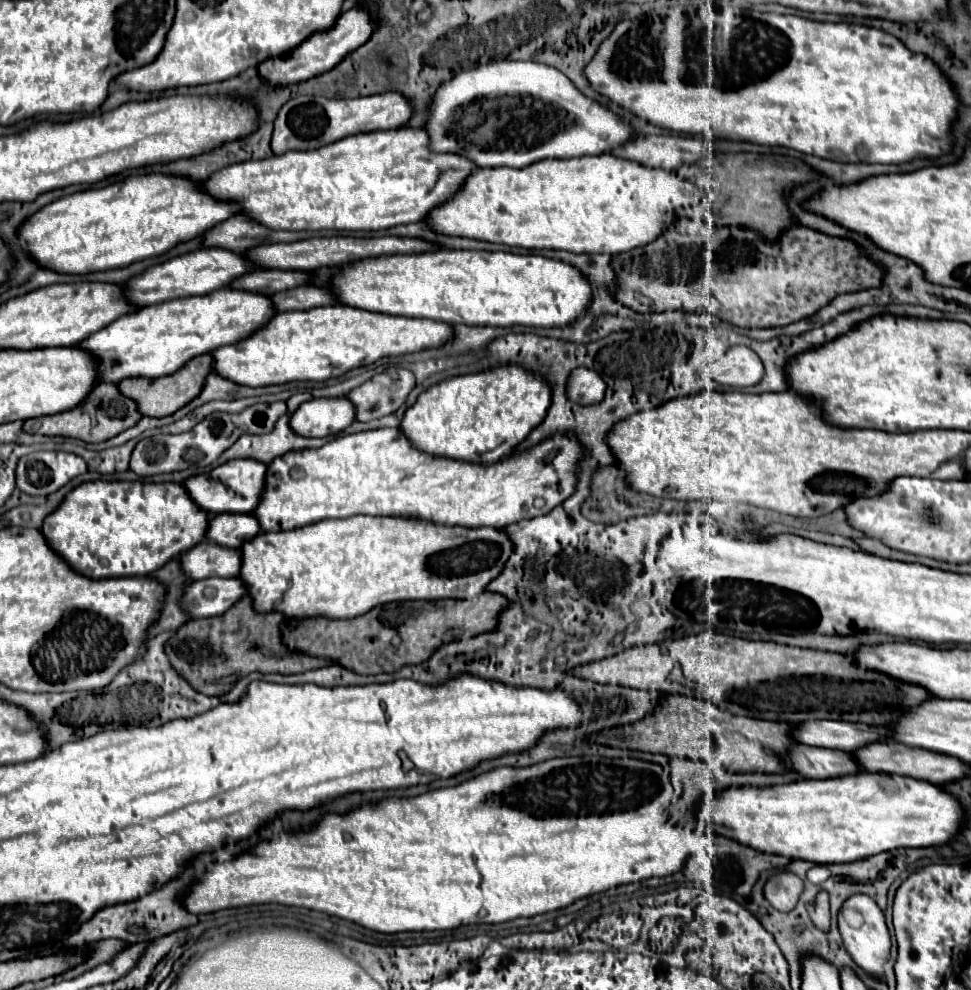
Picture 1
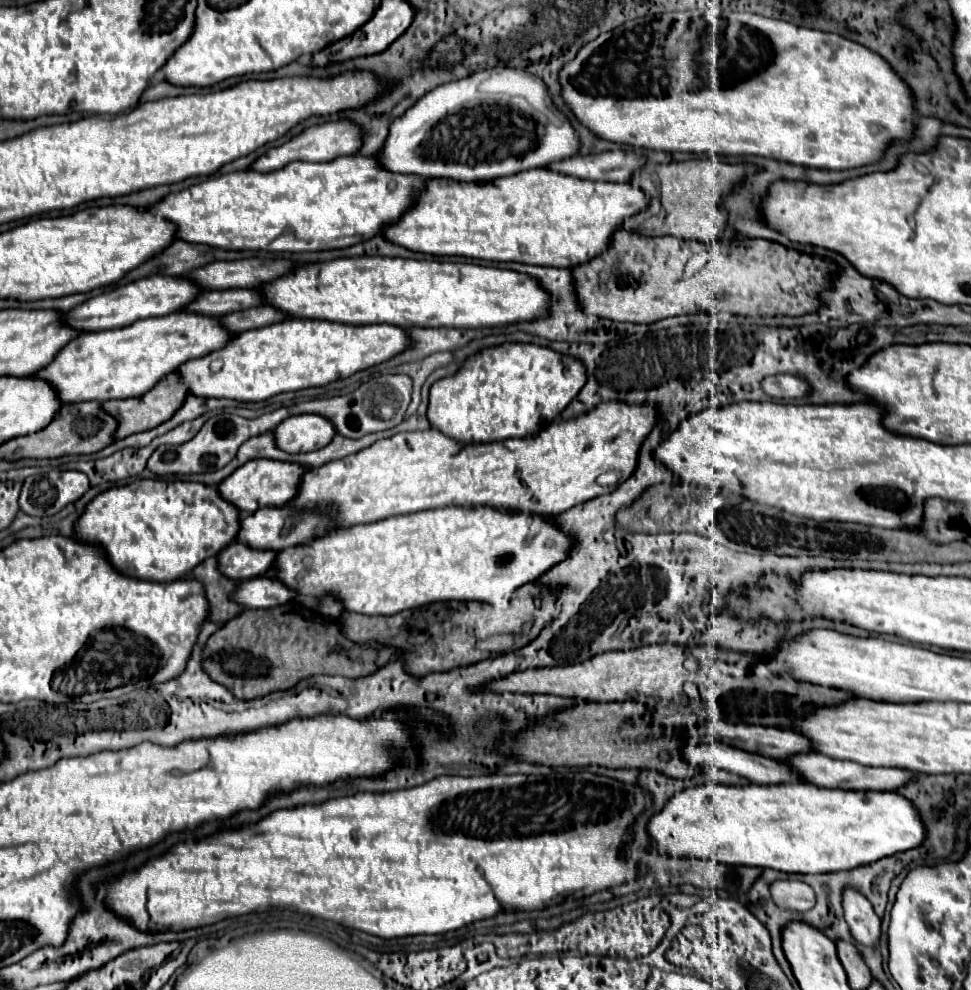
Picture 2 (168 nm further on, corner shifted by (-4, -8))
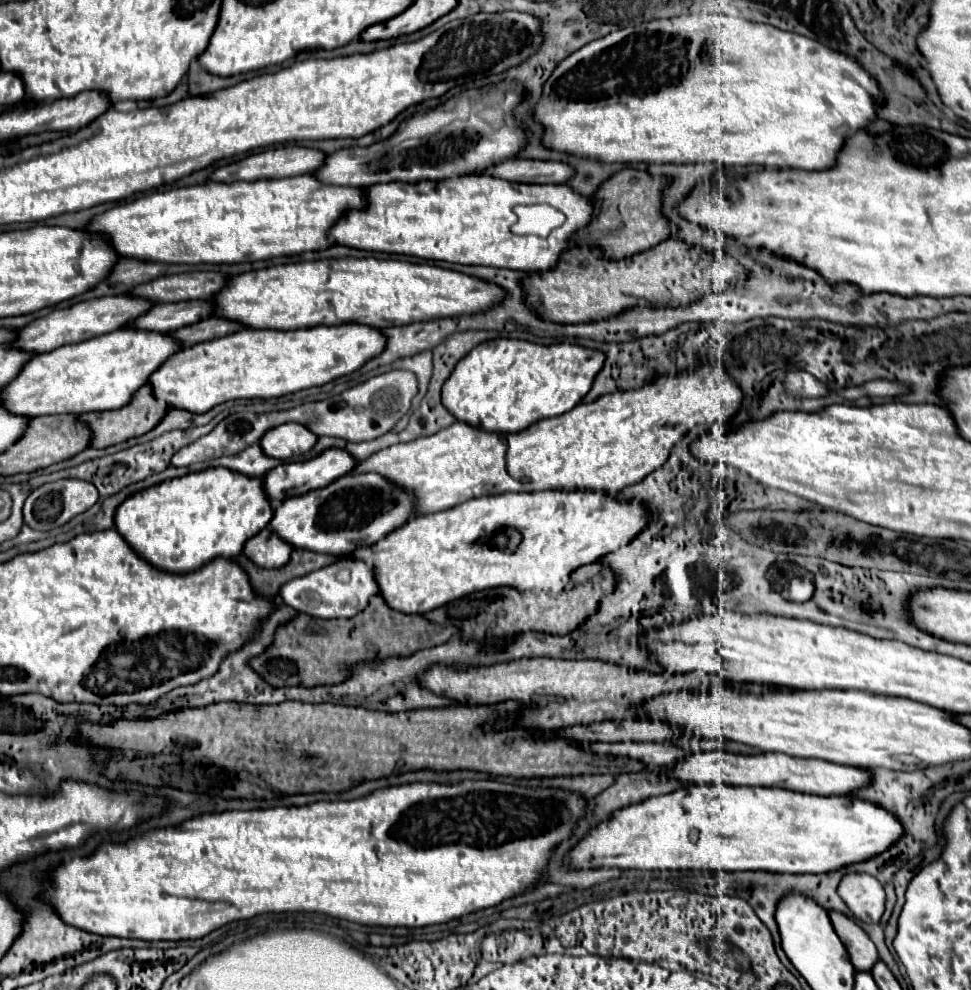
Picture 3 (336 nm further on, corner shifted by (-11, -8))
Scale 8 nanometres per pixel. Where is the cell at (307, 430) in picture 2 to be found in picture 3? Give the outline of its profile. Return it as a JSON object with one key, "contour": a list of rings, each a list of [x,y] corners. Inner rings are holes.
{"contour":[[[281,424],[275,426],[275,430],[269,430],[263,438],[261,438],[261,446],[263,452],[267,456],[279,458],[279,460],[287,460],[289,456],[301,456],[305,452],[309,452],[315,444],[315,434],[309,432],[305,426],[301,424]]]}

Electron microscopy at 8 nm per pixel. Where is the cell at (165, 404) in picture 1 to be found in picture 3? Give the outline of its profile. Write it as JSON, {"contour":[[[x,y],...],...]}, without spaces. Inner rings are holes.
{"contour":[[[143,386],[143,390],[139,390],[139,394],[135,394],[135,398],[131,398],[131,402],[119,410],[107,410],[107,412],[91,412],[91,414],[83,414],[79,416],[79,422],[91,426],[91,448],[107,448],[119,442],[125,442],[129,438],[141,436],[149,430],[153,430],[153,426],[157,426],[163,418],[163,414],[167,412],[167,406],[163,402],[157,402],[151,396],[151,386]]]}

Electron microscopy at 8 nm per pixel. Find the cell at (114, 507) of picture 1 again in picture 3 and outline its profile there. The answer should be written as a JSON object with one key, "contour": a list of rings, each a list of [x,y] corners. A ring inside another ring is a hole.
{"contour":[[[221,466],[165,480],[129,496],[117,508],[115,528],[155,568],[185,574],[217,556],[239,556],[245,542],[259,534],[271,518],[273,508],[261,478],[243,478]]]}

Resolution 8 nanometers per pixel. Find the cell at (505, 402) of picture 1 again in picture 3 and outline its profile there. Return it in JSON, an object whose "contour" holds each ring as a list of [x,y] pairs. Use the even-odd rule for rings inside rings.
{"contour":[[[509,338],[487,340],[475,346],[465,358],[457,362],[451,378],[443,386],[443,404],[457,420],[467,422],[471,426],[481,426],[489,432],[501,432],[501,434],[521,432],[543,418],[559,416],[577,406],[583,400],[583,396],[591,390],[593,378],[603,368],[603,362],[605,354],[601,350],[583,348],[577,344],[539,346],[533,342],[509,340]]]}

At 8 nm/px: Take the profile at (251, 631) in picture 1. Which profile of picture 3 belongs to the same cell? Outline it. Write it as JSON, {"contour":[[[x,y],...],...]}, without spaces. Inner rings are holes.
{"contour":[[[381,594],[373,596],[369,606],[357,614],[355,618],[339,618],[339,620],[323,620],[313,618],[307,614],[299,614],[293,622],[281,626],[275,634],[273,646],[263,654],[251,660],[251,666],[261,678],[265,678],[271,686],[325,686],[325,684],[339,684],[347,674],[347,666],[373,660],[375,646],[377,658],[387,658],[391,654],[409,656],[417,650],[433,648],[445,644],[451,636],[459,630],[455,626],[439,626],[431,620],[423,618],[421,614],[403,614],[387,606]]]}

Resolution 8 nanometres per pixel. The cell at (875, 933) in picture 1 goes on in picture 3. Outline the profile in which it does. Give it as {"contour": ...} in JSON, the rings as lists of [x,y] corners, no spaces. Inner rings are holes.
{"contour":[[[849,872],[839,884],[839,896],[863,922],[879,922],[885,908],[885,890],[865,872]]]}

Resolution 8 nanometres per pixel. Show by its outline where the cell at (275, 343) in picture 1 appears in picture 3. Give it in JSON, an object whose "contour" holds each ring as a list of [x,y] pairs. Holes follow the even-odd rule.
{"contour":[[[341,324],[341,326],[315,326],[305,330],[249,330],[241,328],[235,334],[227,334],[217,340],[195,344],[187,350],[179,350],[175,358],[167,358],[155,374],[151,374],[153,396],[167,404],[167,408],[187,410],[191,414],[203,414],[217,404],[237,398],[279,398],[305,388],[323,386],[339,376],[351,374],[361,368],[369,358],[375,358],[385,348],[385,336],[361,324]]]}

